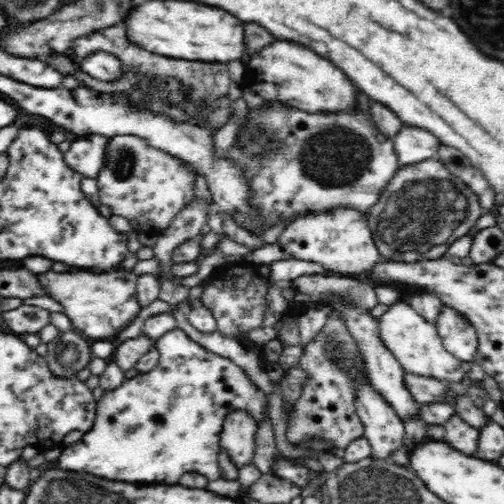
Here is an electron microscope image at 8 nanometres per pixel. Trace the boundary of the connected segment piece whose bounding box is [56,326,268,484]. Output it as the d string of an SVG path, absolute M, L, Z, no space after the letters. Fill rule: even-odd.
M180 327L173 328L154 341L159 352L157 365L145 373L136 373L114 390L107 390L96 403L93 425L85 431L77 443L66 446L57 458L56 464L64 470L84 470L86 473L104 478L120 478L126 482L156 482L176 484L184 470L196 470L208 480L220 478L218 474L218 452L220 433L227 415L244 410L254 421L260 422L266 416L268 398L240 366L222 358L186 334Z

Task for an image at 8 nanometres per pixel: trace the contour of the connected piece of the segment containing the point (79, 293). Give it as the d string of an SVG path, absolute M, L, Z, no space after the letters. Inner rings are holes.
M118 268L108 272L93 270L64 269L34 275L45 292L57 300L63 313L71 320L74 330L82 330L86 336L95 339L115 339L142 309L139 305L136 287L139 277L133 271Z

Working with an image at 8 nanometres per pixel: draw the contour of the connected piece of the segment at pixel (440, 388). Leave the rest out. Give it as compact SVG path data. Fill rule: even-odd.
M404 373L404 382L414 401L421 403L452 403L455 406L456 394L450 392L446 383L434 377Z

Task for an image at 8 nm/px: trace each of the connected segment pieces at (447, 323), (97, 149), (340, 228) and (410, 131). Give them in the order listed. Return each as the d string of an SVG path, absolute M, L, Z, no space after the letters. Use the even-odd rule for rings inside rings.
M443 305L435 325L440 338L443 339L444 348L450 354L453 354L458 361L475 360L479 340L476 329L469 324L465 317L462 317L453 308Z
M102 136L88 138L88 140L78 140L72 142L68 152L64 154L64 162L82 177L94 178L100 174L102 160L105 159L105 146L107 141Z
M338 204L324 211L307 211L294 215L288 220L274 247L252 250L243 257L243 262L251 267L259 264L271 265L288 257L321 264L331 274L358 277L382 259L375 244L366 211Z
M404 126L394 136L393 148L399 164L409 165L435 159L440 148L440 140L426 130L416 130L416 126Z

